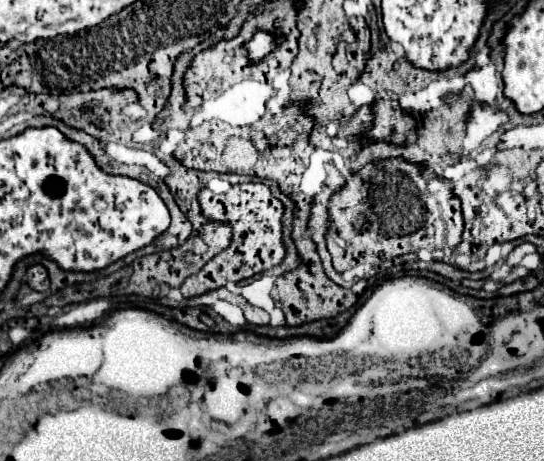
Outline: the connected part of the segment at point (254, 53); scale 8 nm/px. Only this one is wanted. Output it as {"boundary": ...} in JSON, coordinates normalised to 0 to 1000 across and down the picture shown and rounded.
{"boundary":[[[474,67],[474,72],[463,80],[463,89],[452,98],[456,124],[460,124],[467,137],[474,137],[489,115],[496,115],[496,106],[504,106],[504,89],[507,89],[507,76]]]}

